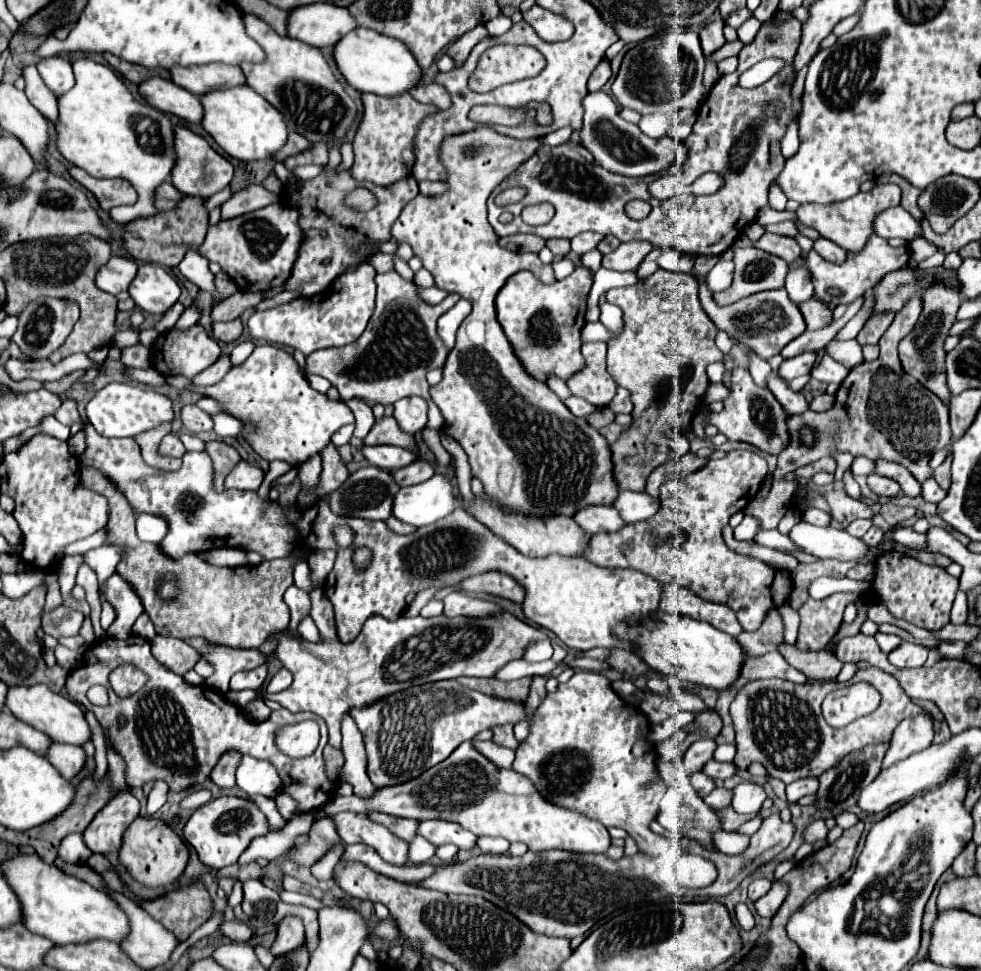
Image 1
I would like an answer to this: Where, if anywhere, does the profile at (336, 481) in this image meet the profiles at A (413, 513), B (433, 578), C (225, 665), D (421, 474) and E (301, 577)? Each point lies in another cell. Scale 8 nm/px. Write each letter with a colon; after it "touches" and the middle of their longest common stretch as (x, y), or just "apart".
A: apart
B: touches (320, 475)
C: apart
D: apart
E: apart

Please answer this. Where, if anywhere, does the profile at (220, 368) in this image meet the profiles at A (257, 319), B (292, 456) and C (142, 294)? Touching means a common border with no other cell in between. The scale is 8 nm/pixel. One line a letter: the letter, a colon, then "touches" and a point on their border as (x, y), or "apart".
A: apart
B: touches (213, 384)
C: apart

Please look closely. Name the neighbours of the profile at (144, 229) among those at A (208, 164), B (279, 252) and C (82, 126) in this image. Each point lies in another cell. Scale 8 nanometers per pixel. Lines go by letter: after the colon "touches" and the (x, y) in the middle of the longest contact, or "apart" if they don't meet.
A: touches (195, 196)
B: touches (204, 237)
C: touches (143, 217)

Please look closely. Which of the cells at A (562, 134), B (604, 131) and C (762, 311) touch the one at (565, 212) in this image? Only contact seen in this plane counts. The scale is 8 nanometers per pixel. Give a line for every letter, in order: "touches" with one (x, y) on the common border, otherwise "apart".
A: touches (554, 146)
B: touches (607, 168)
C: touches (706, 255)

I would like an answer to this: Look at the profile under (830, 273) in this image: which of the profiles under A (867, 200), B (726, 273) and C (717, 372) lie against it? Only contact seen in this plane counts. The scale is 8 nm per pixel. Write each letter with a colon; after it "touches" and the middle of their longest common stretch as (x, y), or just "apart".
A: touches (864, 245)
B: apart
C: apart

